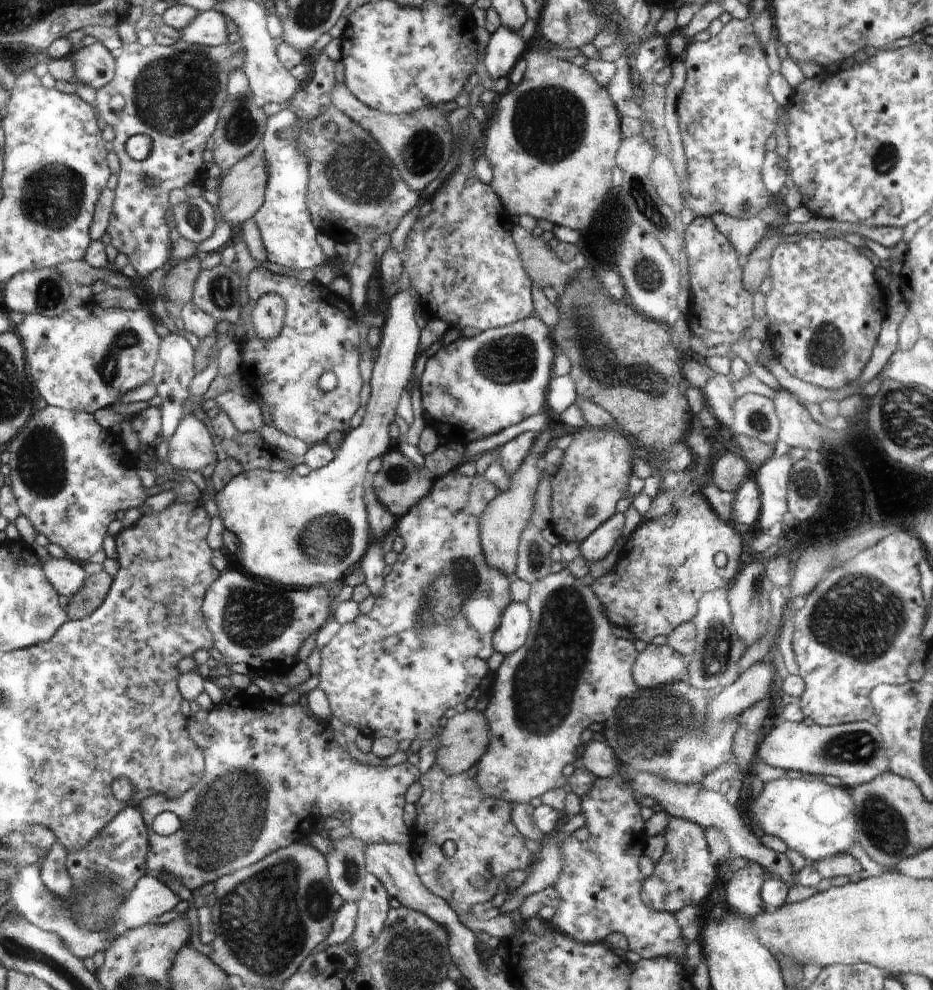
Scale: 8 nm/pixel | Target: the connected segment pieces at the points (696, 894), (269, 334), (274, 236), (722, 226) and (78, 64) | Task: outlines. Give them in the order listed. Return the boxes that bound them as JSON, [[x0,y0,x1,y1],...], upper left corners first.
[[641,817,716,913],[249,291,286,338],[254,108,326,271],[711,212,769,257],[72,42,114,90]]

